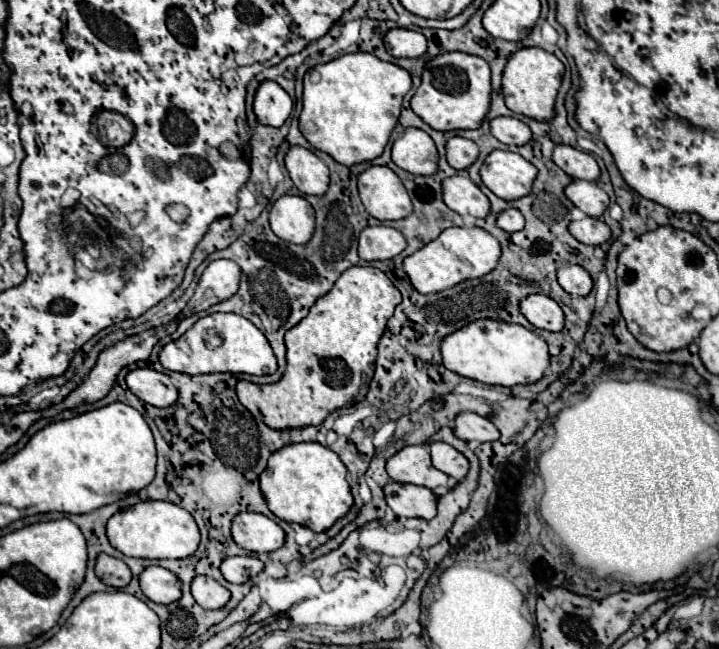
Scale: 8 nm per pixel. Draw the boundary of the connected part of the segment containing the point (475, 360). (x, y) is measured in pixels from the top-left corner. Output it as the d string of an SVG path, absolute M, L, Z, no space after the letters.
M476 319L452 335L446 335L440 349L446 369L488 385L512 387L518 383L536 383L550 363L548 345L538 333L494 319Z

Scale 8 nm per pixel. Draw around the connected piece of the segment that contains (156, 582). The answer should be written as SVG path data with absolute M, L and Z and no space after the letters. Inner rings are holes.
M150 565L140 573L140 587L150 601L162 605L174 603L182 595L178 577L172 571L158 565Z

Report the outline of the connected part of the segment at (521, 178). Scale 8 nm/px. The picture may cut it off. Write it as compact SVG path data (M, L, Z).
M492 151L480 169L482 183L500 199L512 201L530 193L538 169L512 151Z

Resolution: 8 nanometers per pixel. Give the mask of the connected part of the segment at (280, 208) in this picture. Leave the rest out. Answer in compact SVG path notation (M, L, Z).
M282 195L270 209L272 231L290 243L308 243L314 231L314 209L298 195Z

